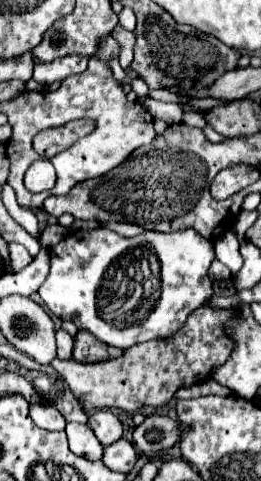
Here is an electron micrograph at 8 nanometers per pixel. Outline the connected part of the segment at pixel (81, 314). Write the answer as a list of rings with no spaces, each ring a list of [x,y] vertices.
[[[110,229],[72,231],[56,247],[50,247],[48,255],[50,271],[38,291],[48,309],[56,317],[70,319],[78,329],[92,333],[98,341],[122,351],[144,341],[172,337],[184,325],[186,317],[194,309],[202,307],[214,293],[208,277],[208,267],[214,261],[214,245],[192,229],[176,233],[146,231],[132,239]]]

